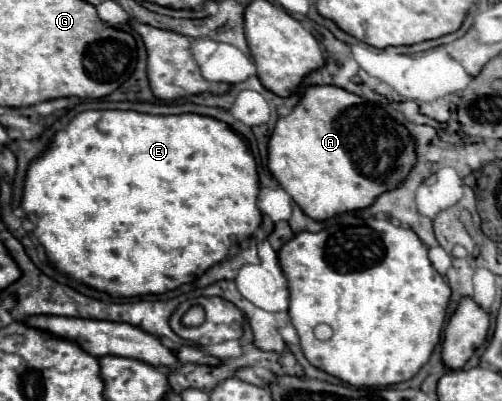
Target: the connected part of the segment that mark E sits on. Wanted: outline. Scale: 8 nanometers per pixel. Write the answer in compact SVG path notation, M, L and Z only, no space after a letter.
M83 111L71 119L65 131L59 131L45 155L35 159L29 165L25 179L25 193L21 207L27 217L37 225L33 231L39 243L45 247L49 261L69 273L71 277L83 281L89 287L117 295L117 297L135 297L135 295L159 295L171 289L177 289L183 283L203 275L213 265L221 263L233 245L239 245L243 239L249 239L263 223L263 215L257 207L261 193L257 165L249 153L245 141L227 125L203 115L147 115L137 111Z

